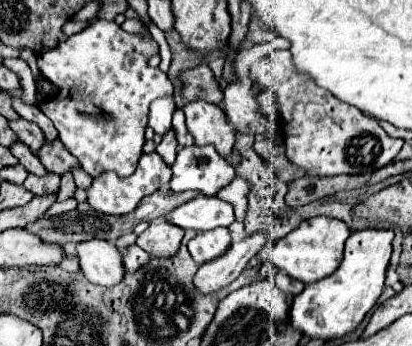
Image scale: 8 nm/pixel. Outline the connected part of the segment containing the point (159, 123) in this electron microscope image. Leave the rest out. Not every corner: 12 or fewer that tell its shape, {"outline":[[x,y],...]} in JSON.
{"outline":[[173,97],[151,103],[149,127],[157,135],[171,131],[175,111]]}

